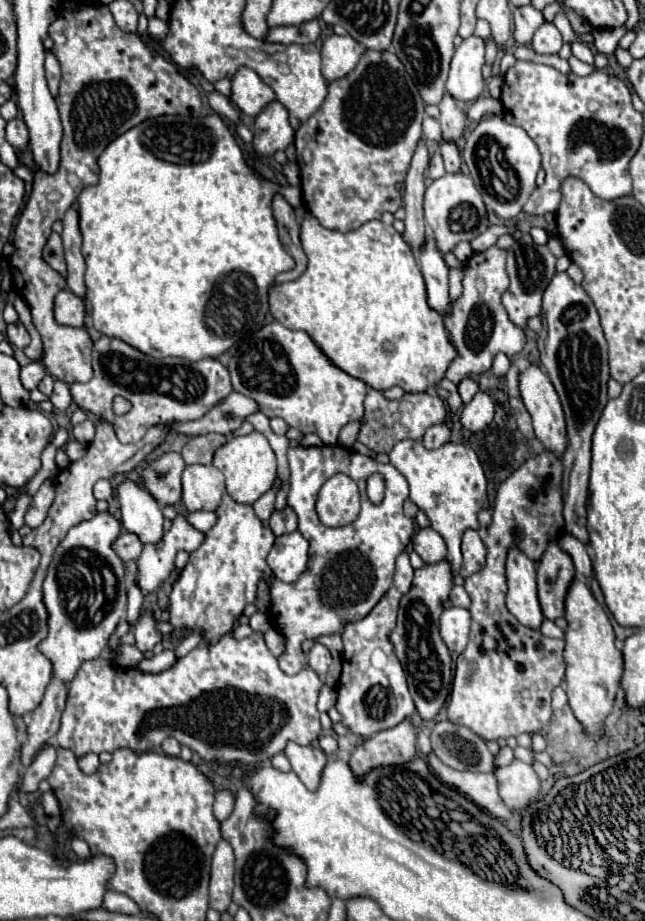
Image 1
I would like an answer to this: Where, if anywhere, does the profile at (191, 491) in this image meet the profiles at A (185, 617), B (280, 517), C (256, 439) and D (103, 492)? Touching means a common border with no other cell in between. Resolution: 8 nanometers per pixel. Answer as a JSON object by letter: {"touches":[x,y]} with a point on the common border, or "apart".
{"A":{"touches":[220,502]},"B":"apart","C":{"touches":[222,474]},"D":"apart"}

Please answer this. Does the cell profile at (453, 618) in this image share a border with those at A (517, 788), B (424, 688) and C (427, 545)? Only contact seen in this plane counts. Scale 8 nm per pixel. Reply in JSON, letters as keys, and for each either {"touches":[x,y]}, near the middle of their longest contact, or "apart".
{"A":"apart","B":{"touches":[440,633]},"C":"apart"}

